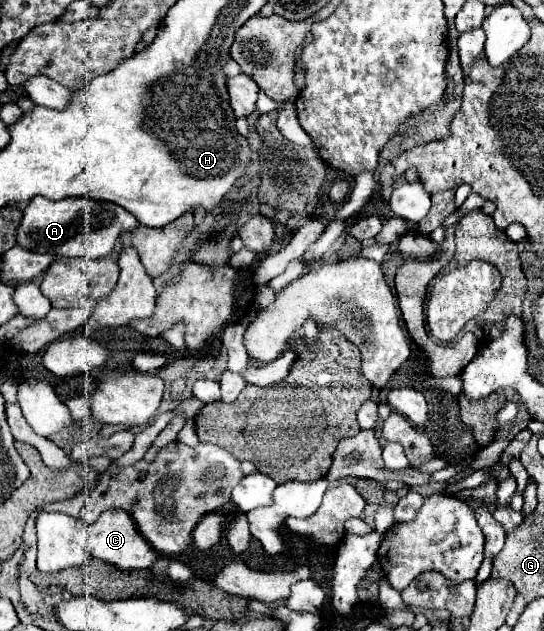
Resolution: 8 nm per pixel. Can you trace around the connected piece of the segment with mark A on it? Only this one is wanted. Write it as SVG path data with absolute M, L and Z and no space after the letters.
M33 197L23 211L21 225L17 227L17 243L25 249L55 253L59 257L101 259L113 251L121 233L133 231L135 227L139 227L139 221L123 207L109 201L95 201L89 197L49 201L45 197Z

